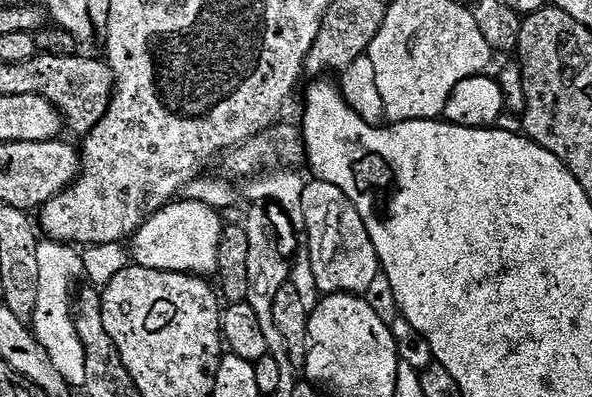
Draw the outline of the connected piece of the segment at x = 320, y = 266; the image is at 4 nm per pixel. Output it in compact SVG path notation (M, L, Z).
M310 179L305 184L304 238L310 248L310 273L314 276L315 287L322 295L365 295L372 279L380 274L380 266L376 247L372 247L372 239L368 235L368 227L364 227L364 219L360 219L360 211L356 211L356 207L352 207L352 199L348 199L340 187L332 187L332 183Z

